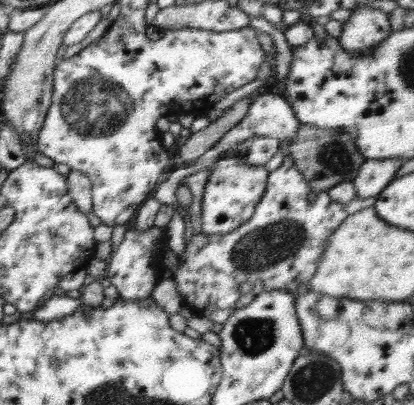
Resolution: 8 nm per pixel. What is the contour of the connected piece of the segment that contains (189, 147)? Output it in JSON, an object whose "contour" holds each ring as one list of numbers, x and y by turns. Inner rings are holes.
{"contour":[[260,92,249,94,236,101,230,108,222,112,214,122,210,122,207,127,190,135,180,147,180,155,184,164,194,164,198,157,202,157,208,149,212,149,246,115,255,94,259,95]]}

